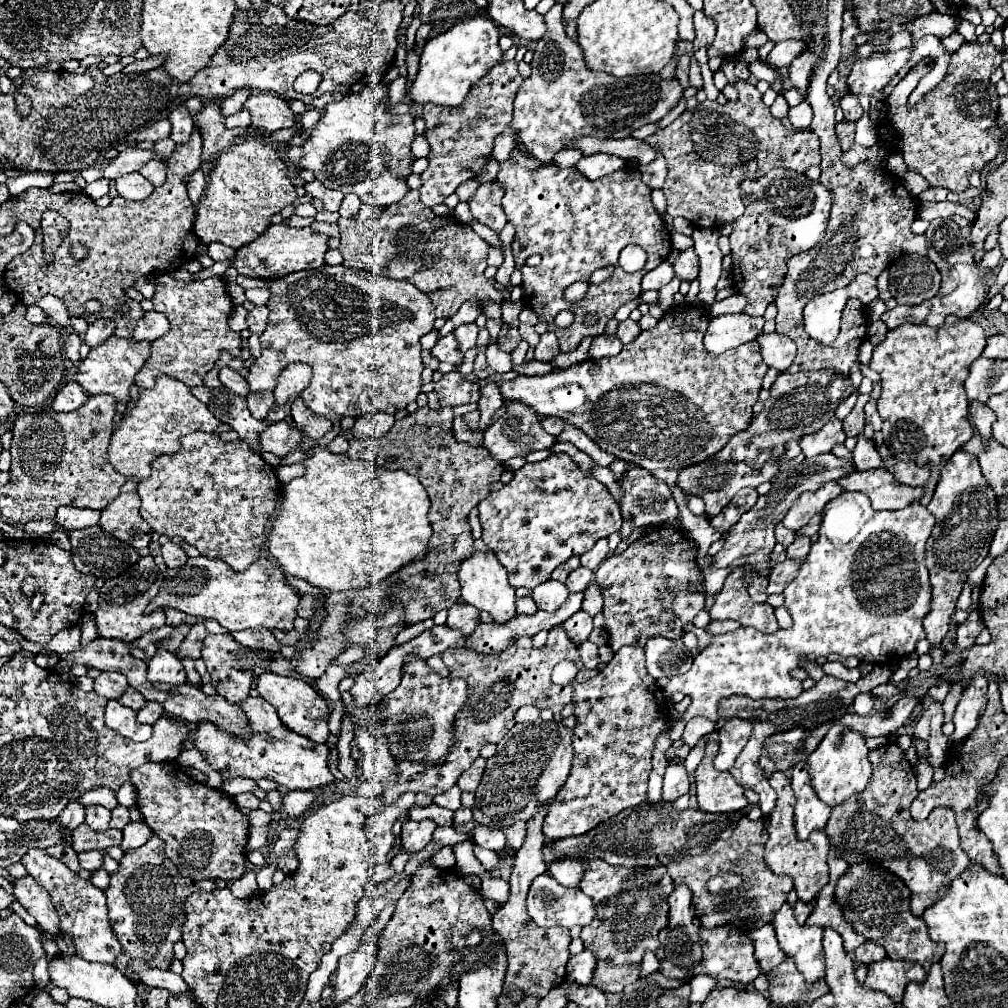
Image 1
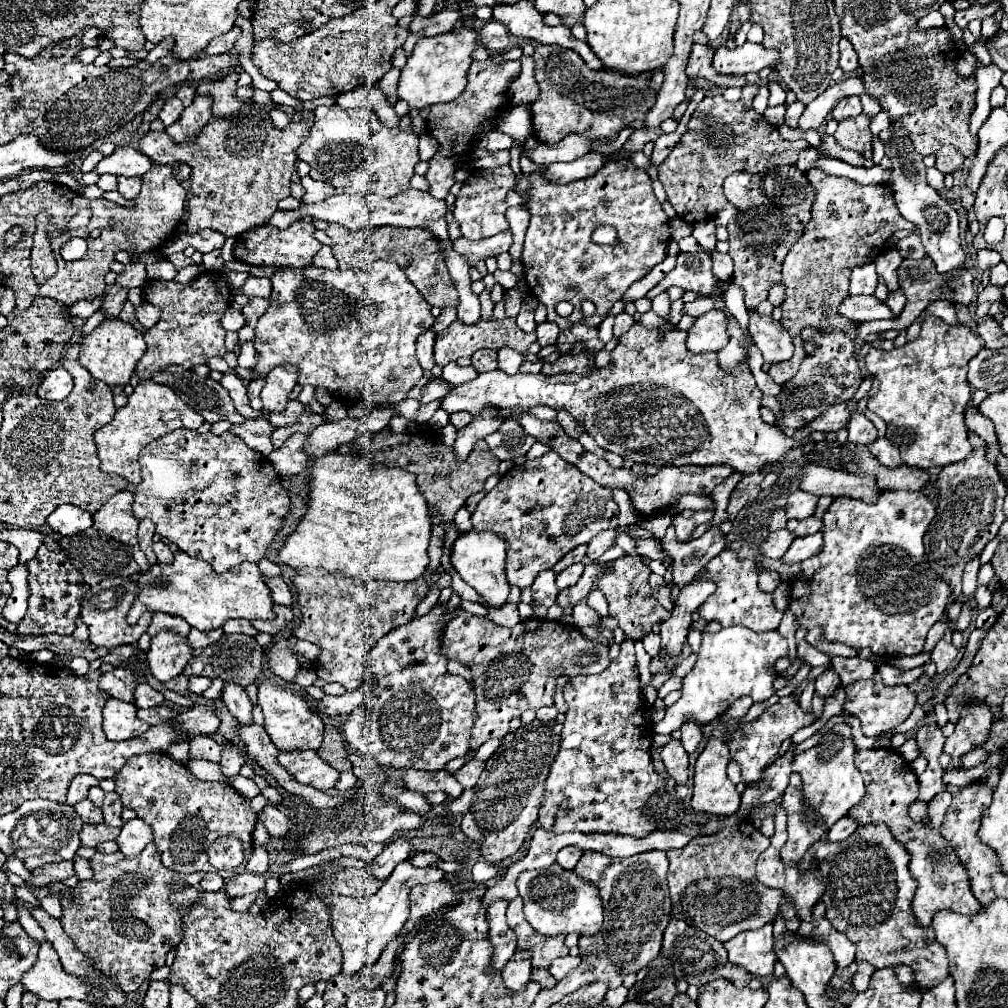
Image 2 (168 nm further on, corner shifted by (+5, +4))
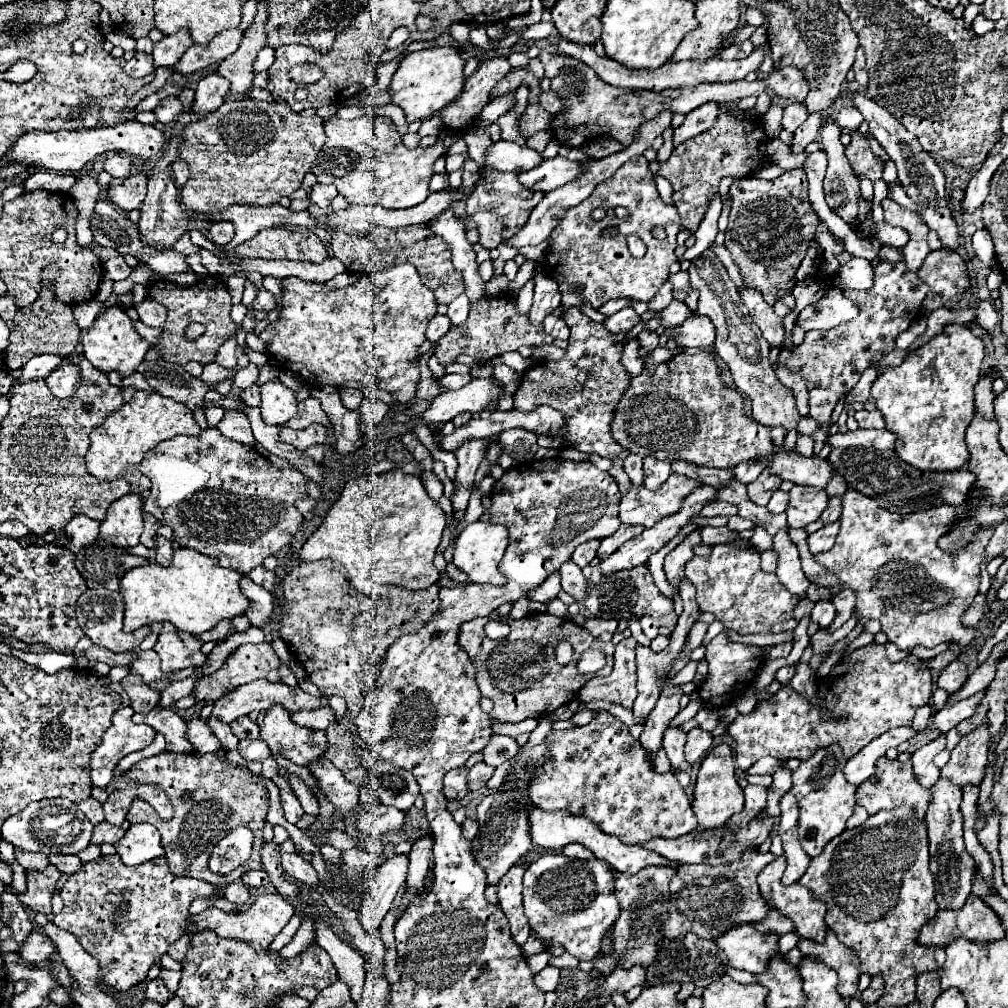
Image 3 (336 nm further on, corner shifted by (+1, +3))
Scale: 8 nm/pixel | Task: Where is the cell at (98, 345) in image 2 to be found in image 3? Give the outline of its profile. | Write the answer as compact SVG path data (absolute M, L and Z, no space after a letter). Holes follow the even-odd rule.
M119 306L107 308L107 310L93 322L93 326L83 334L81 344L83 344L83 354L85 354L85 358L87 358L93 366L97 366L97 368L99 368L101 372L105 372L105 374L111 372L111 370L117 370L123 378L125 378L125 376L131 376L131 374L135 372L135 368L143 362L147 350L151 348L151 344L145 342L145 340L137 334L131 318L129 318L129 316L125 314L125 310L121 310Z

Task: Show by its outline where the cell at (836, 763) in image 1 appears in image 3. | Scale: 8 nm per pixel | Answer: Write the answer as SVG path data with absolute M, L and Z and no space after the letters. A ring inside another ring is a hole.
M829 746L817 750L809 760L801 762L797 770L793 770L793 794L799 806L799 842L803 850L815 858L823 852L823 848L845 830L849 816L855 806L855 786L845 780L843 766L845 756L839 746Z

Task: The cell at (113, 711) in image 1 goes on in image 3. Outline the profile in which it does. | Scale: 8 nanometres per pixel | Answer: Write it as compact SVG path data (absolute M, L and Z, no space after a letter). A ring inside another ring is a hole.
M123 706L119 708L115 714L113 714L113 722L111 726L107 728L107 732L103 734L103 740L101 744L97 746L97 750L91 754L91 780L93 780L93 786L99 786L99 788L105 788L111 780L113 780L113 770L117 768L119 760L131 752L137 752L137 750L143 750L145 746L149 746L155 738L155 730L145 726L145 724L133 724L131 720L133 716L133 708L129 706Z

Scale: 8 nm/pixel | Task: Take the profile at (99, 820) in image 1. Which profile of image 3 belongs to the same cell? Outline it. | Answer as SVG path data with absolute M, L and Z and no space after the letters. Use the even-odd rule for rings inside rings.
M87 798L87 800L83 800L83 802L79 802L77 804L79 806L79 810L87 816L87 820L91 822L91 824L101 824L103 820L105 820L105 814L103 814L103 806L95 800L95 798Z

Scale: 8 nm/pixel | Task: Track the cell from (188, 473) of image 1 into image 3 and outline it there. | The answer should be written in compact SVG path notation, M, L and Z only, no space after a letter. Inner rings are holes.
M207 428L197 438L177 436L161 442L145 454L139 470L151 480L151 490L143 508L159 522L171 526L175 540L181 546L219 558L221 566L241 574L249 574L253 566L259 566L267 556L281 550L303 522L295 502L307 498L309 480L295 468L273 466L253 446L225 438L217 428Z

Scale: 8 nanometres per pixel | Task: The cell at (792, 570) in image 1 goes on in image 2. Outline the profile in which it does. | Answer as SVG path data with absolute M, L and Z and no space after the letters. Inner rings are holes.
M815 533L815 535L805 535L805 537L797 537L791 547L787 549L787 553L781 557L781 561L785 565L791 565L791 563L801 563L809 557L813 557L815 553L821 551L821 533Z

